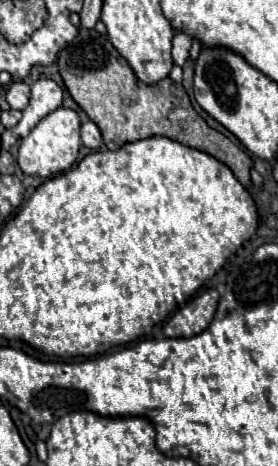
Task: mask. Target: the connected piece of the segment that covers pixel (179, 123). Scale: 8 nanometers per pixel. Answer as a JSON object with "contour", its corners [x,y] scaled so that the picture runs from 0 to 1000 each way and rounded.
{"contour":[[[338,77],[245,94],[209,116],[209,146],[252,206],[353,266],[388,322],[424,322],[460,305],[540,292],[597,292],[612,300],[640,300],[662,313],[770,335],[835,365],[835,373],[885,408],[906,408],[899,335],[734,262],[734,253],[698,236],[655,180],[633,180],[612,167],[554,182],[496,172],[468,137],[424,116],[388,77]]]}

